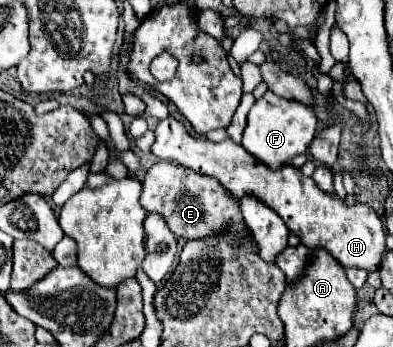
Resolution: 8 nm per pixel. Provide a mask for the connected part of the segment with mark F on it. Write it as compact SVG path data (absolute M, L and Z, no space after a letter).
M267 90L265 96L259 98L249 112L249 120L241 144L263 164L271 168L279 168L293 156L307 152L311 140L315 138L315 130L317 130L317 116L307 104L281 98Z

